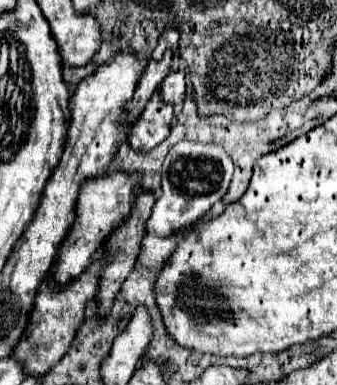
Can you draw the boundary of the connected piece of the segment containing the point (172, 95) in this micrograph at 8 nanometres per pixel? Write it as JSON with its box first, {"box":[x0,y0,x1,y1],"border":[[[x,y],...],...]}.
{"box":[160,70,186,104],"border":[[[184,70],[170,72],[160,84],[160,98],[166,104],[182,104],[186,94],[186,74]]]}

